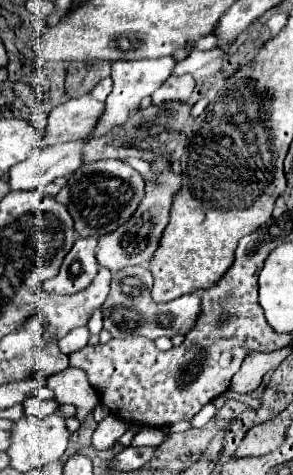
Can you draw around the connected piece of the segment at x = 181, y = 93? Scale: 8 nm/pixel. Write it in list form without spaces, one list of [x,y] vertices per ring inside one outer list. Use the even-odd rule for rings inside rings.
[[[190,74],[170,76],[170,80],[166,80],[166,84],[162,84],[162,86],[152,94],[152,102],[154,102],[154,104],[168,102],[168,100],[188,102],[192,90],[194,90],[194,78],[192,78]]]

